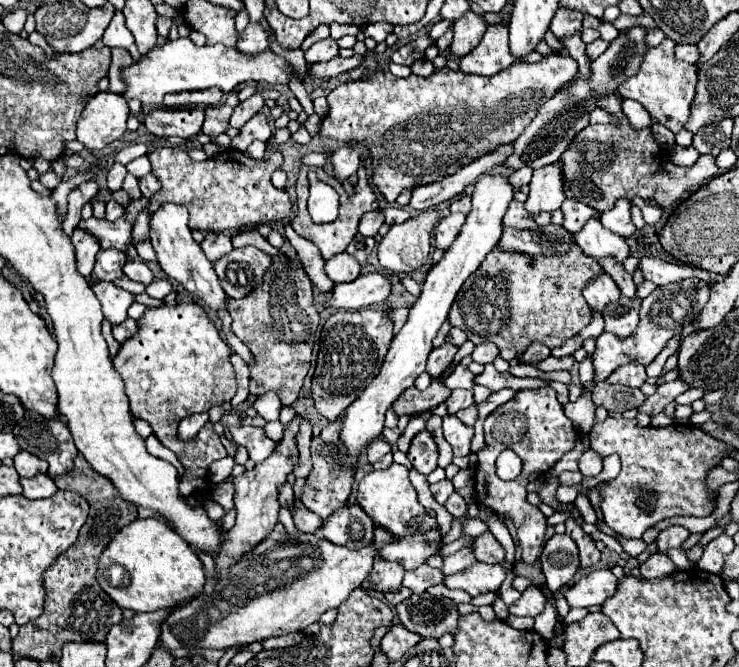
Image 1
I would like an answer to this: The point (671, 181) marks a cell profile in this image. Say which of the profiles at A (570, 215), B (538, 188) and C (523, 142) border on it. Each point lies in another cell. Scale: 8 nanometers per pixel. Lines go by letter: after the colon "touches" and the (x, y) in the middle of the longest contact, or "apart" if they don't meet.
A: touches (584, 203)
B: touches (563, 179)
C: touches (571, 141)

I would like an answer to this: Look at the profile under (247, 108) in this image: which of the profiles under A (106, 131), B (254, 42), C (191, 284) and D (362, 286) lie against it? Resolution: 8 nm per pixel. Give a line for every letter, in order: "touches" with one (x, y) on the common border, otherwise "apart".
A: apart
B: apart
C: apart
D: apart

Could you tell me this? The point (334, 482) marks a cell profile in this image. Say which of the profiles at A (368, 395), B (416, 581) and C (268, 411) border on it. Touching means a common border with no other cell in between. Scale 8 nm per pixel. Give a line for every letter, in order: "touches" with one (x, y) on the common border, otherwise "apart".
A: touches (344, 450)
B: apart
C: apart

